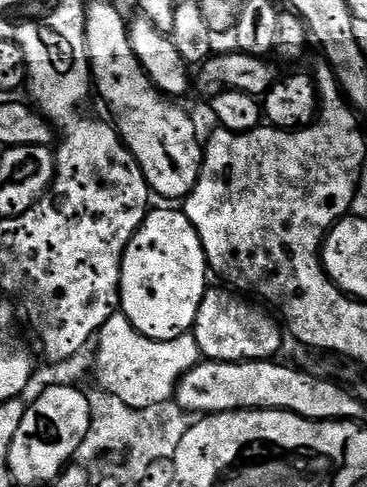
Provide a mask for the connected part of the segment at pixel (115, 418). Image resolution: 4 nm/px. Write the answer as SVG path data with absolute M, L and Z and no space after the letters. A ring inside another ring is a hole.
M104 389L87 392L89 401L89 427L77 450L75 458L84 465L90 464L100 453L124 451L136 471L143 471L154 461L174 459L176 449L180 447L184 434L190 428L192 417L173 400L149 406L148 409L136 409L124 405L120 397L108 394Z

